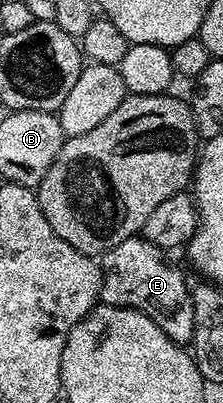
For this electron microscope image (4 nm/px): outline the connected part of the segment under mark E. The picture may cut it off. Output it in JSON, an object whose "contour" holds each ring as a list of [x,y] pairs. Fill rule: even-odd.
{"contour":[[[136,235],[117,243],[108,253],[102,254],[101,272],[103,282],[99,288],[99,301],[113,307],[125,307],[149,315],[169,339],[186,346],[195,335],[193,299],[189,281],[170,261],[161,247],[149,243],[142,235]]]}

